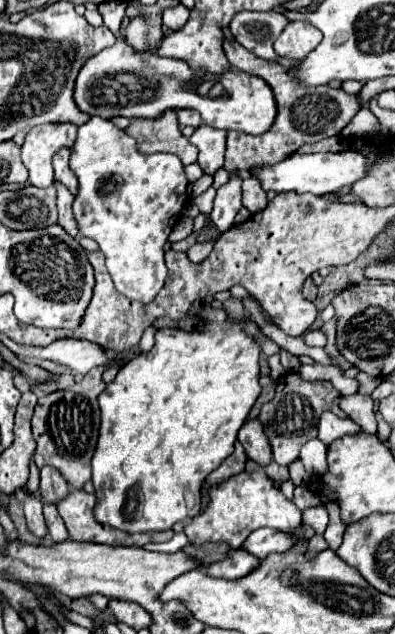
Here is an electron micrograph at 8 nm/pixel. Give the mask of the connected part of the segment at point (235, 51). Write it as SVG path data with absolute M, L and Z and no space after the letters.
M225 38L223 50L233 68L263 78L271 86L275 100L277 100L275 122L265 134L251 136L251 134L241 134L241 132L233 132L233 130L227 132L227 154L225 154L225 166L223 166L227 172L251 170L253 166L273 164L273 162L285 160L287 156L297 152L299 146L303 146L303 144L313 144L323 138L337 136L363 106L359 100L359 94L347 94L347 92L343 92L343 88L299 84L299 80L295 76L291 76L287 72L287 68L283 68L279 62L259 58L259 56L251 54L249 50L245 50L239 42Z

